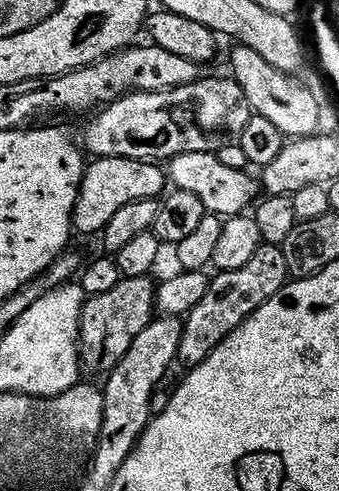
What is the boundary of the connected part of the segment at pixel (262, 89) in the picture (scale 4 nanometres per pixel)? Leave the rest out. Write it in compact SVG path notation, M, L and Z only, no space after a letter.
M241 45L241 52L237 51L234 56L239 58L235 62L235 68L239 76L245 78L247 84L245 90L251 98L250 103L256 117L270 119L271 124L274 124L275 128L288 139L305 138L320 133L317 116L323 102L311 89L301 86L294 77L278 72L253 49L245 52L245 46Z

